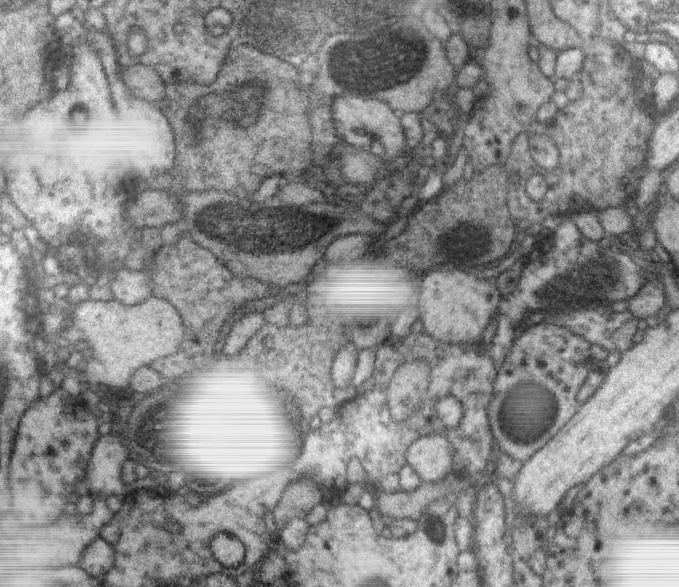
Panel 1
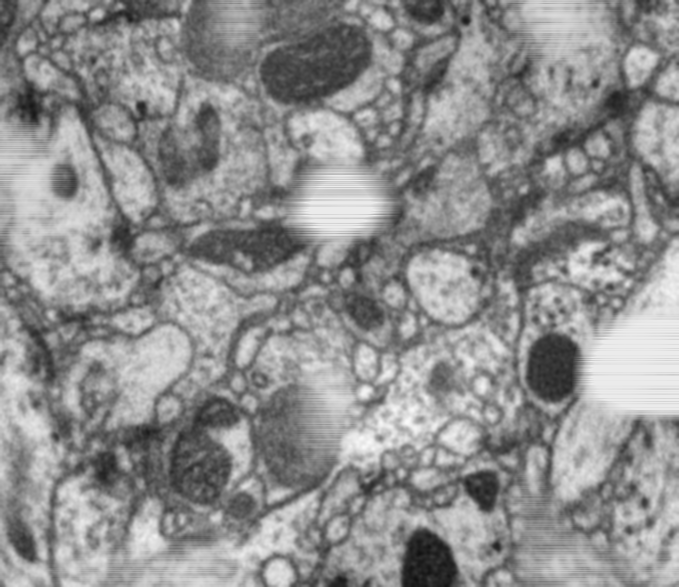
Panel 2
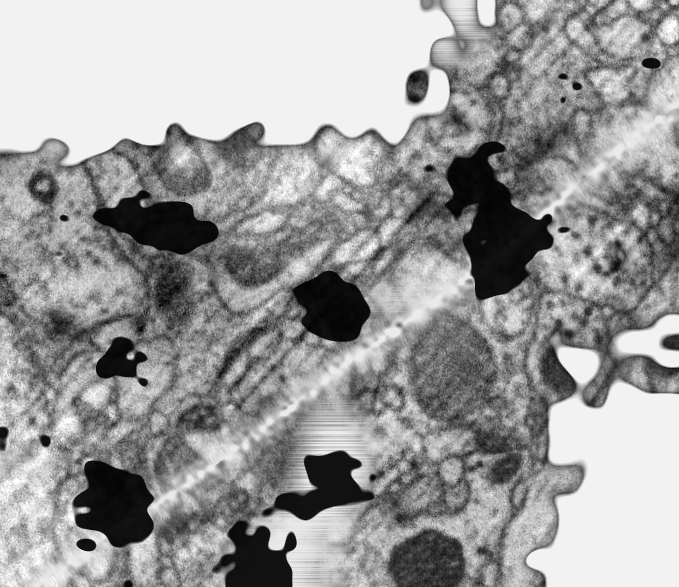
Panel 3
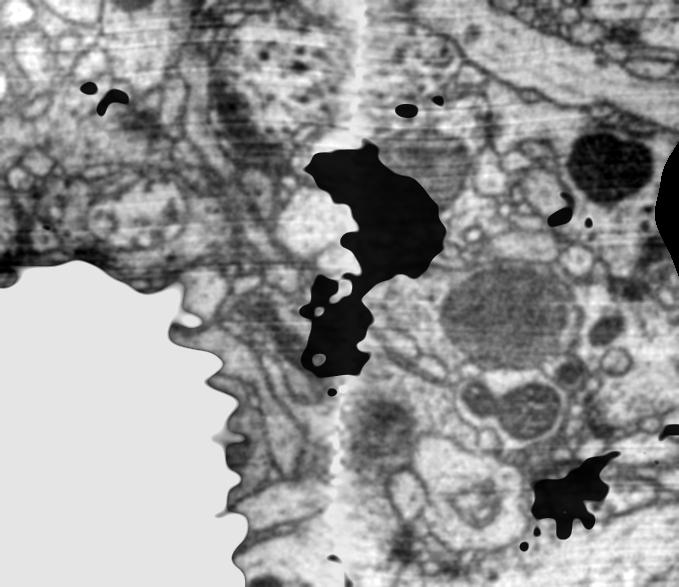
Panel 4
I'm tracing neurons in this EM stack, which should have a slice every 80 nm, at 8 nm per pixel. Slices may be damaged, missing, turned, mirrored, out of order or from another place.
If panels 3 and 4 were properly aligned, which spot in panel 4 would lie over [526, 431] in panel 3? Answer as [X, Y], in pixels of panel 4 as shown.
[471, 98]

